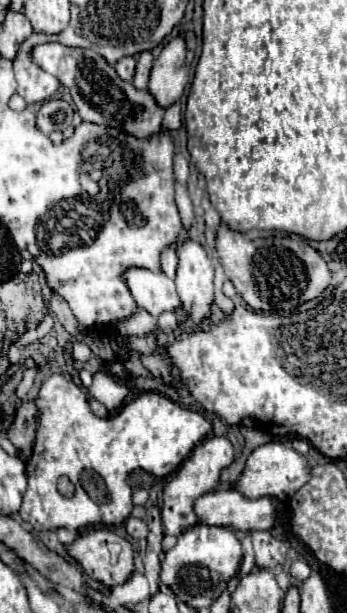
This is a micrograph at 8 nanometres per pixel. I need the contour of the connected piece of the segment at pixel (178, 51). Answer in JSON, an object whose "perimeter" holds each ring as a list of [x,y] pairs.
{"perimeter":[[[180,30],[178,36],[172,38],[162,48],[158,58],[154,58],[148,90],[152,92],[156,102],[166,108],[172,102],[180,100],[186,82],[188,82],[186,40],[184,40],[184,30]]]}

